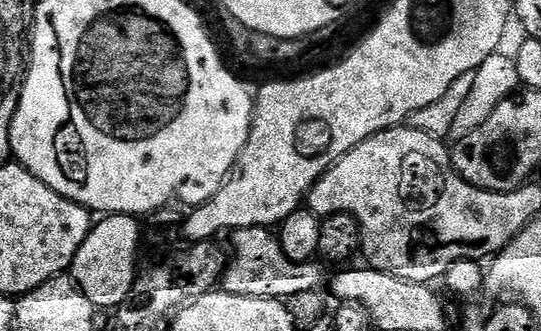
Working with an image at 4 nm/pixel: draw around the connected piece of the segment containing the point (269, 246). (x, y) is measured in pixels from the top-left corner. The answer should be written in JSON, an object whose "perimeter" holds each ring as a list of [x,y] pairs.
{"perimeter":[[[252,226],[250,230],[232,231],[231,238],[233,238],[231,257],[223,275],[224,293],[284,300],[299,292],[316,290],[322,285],[321,281],[322,283],[326,281],[326,267],[320,261],[292,262],[287,260],[281,247],[281,239],[272,229]]]}

